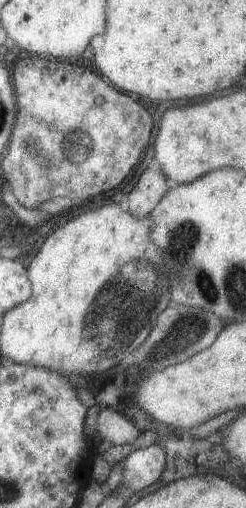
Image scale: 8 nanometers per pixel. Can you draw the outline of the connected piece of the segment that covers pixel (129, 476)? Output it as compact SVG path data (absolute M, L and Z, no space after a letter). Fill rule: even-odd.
M161 442L133 451L123 461L123 466L121 483L131 487L134 492L151 486L165 470L165 451L161 448Z

